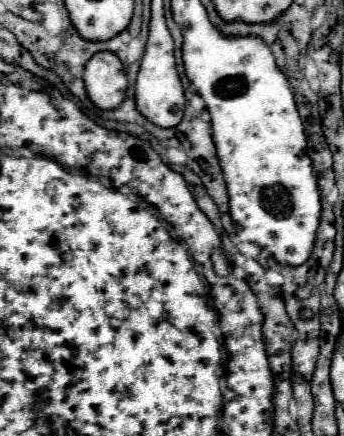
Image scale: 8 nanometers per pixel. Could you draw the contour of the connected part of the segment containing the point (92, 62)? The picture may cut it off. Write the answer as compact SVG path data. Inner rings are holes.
M96 52L86 64L84 84L90 100L98 108L114 110L124 100L128 86L124 64L114 52Z

